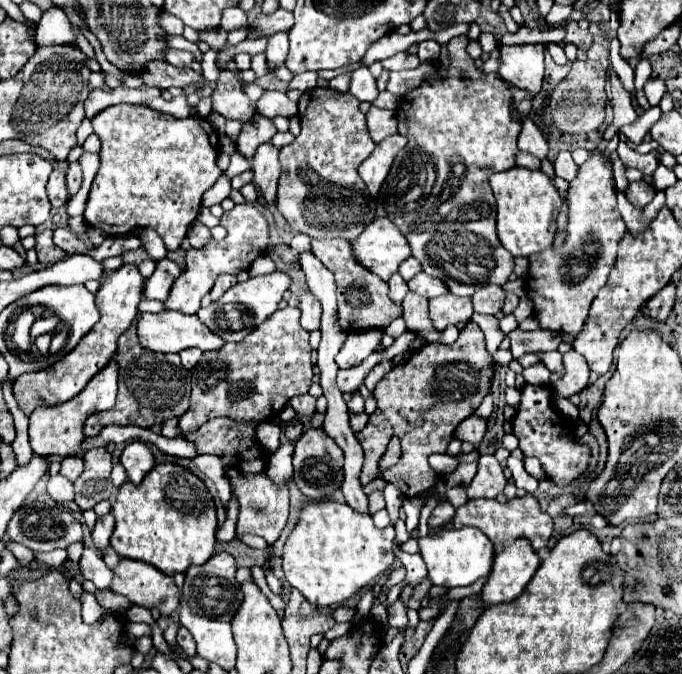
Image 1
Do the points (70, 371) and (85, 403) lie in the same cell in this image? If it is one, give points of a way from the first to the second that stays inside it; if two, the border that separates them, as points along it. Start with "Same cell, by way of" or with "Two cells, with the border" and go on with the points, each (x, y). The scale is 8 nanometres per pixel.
Two cells, with the border (56, 405), (63, 404), (74, 398), (74, 396), (80, 395), (80, 392), (84, 391), (88, 382), (101, 371)

